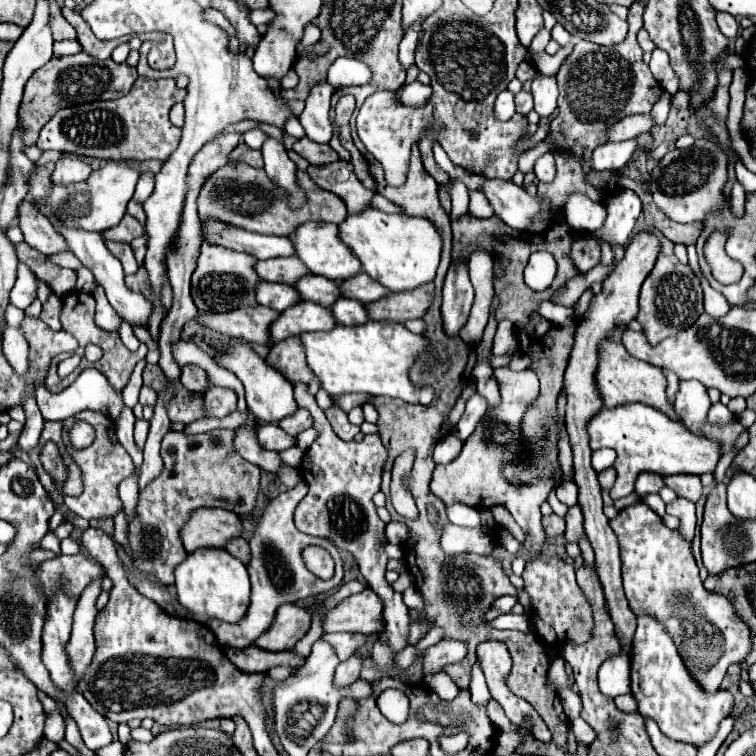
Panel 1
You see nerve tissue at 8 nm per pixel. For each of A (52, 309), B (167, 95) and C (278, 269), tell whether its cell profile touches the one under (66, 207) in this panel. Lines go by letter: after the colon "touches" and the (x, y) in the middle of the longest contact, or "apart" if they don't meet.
A: apart
B: touches (117, 160)
C: apart

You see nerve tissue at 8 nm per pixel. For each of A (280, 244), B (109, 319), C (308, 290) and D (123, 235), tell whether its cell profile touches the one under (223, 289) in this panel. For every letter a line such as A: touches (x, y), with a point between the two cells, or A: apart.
A: touches (233, 249)
B: apart
C: apart
D: apart

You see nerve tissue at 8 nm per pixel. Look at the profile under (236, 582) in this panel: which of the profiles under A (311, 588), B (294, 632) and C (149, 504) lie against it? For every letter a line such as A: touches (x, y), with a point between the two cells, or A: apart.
A: touches (248, 606)
B: apart
C: touches (176, 567)

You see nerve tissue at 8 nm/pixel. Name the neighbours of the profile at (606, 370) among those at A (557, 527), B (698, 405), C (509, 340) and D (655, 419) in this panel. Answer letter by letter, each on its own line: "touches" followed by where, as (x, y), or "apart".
A: apart
B: touches (674, 409)
C: apart
D: touches (646, 405)

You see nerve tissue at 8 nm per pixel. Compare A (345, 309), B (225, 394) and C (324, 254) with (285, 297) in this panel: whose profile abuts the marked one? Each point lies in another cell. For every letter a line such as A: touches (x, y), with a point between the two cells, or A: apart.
A: apart
B: apart
C: apart

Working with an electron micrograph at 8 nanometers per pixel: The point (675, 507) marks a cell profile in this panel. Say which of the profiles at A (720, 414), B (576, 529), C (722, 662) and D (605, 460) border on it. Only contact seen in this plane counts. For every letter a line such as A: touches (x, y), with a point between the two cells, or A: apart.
A: apart
B: apart
C: touches (684, 536)
D: apart

